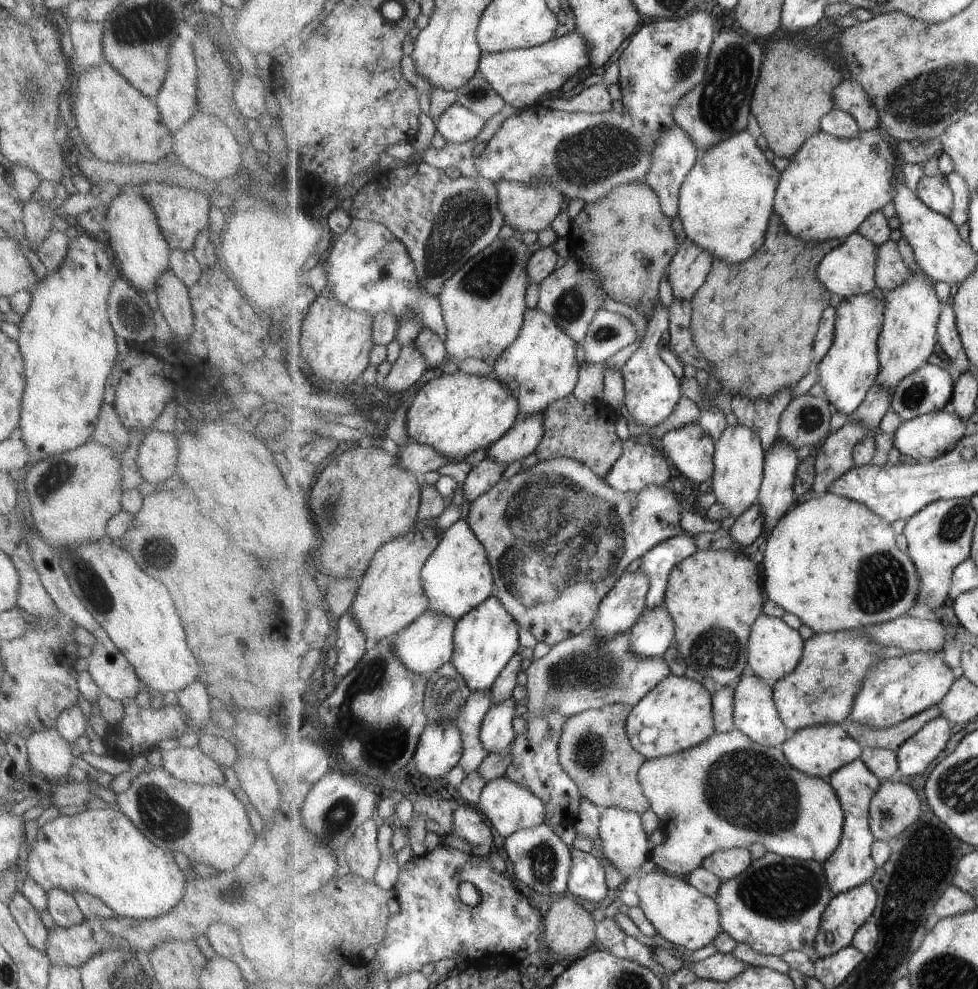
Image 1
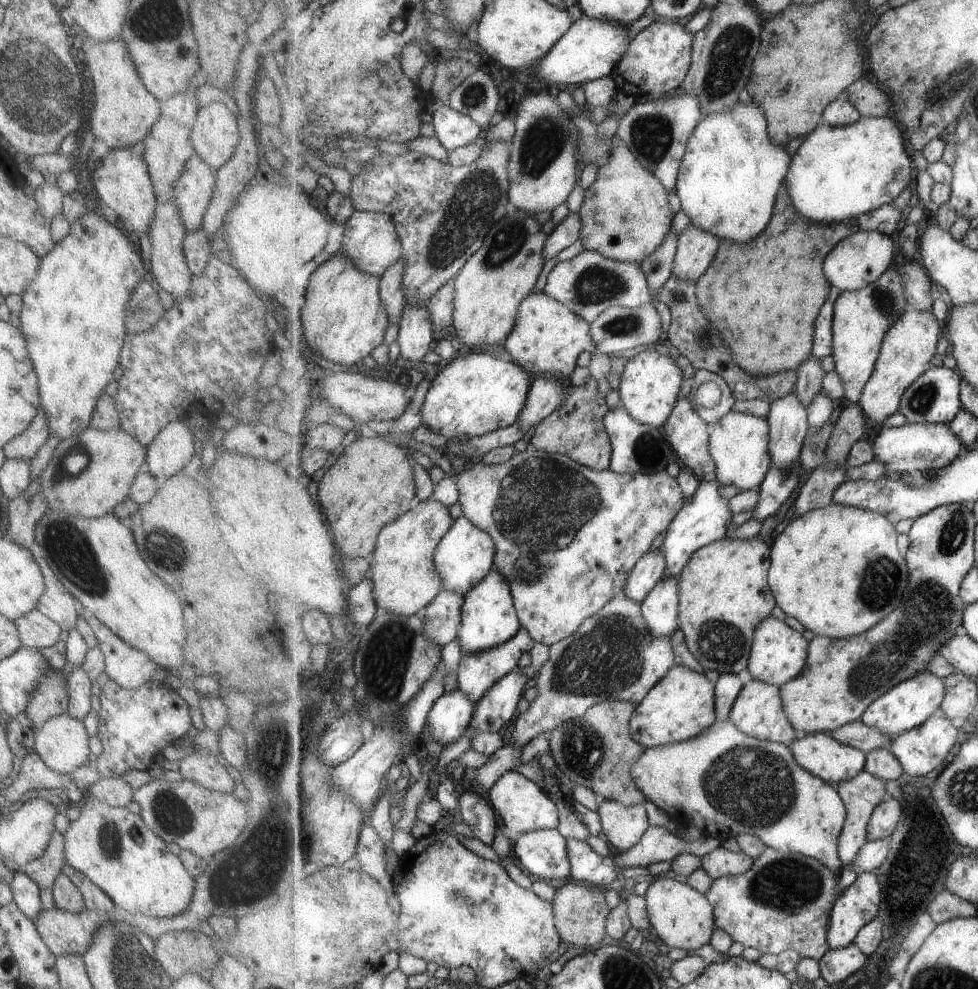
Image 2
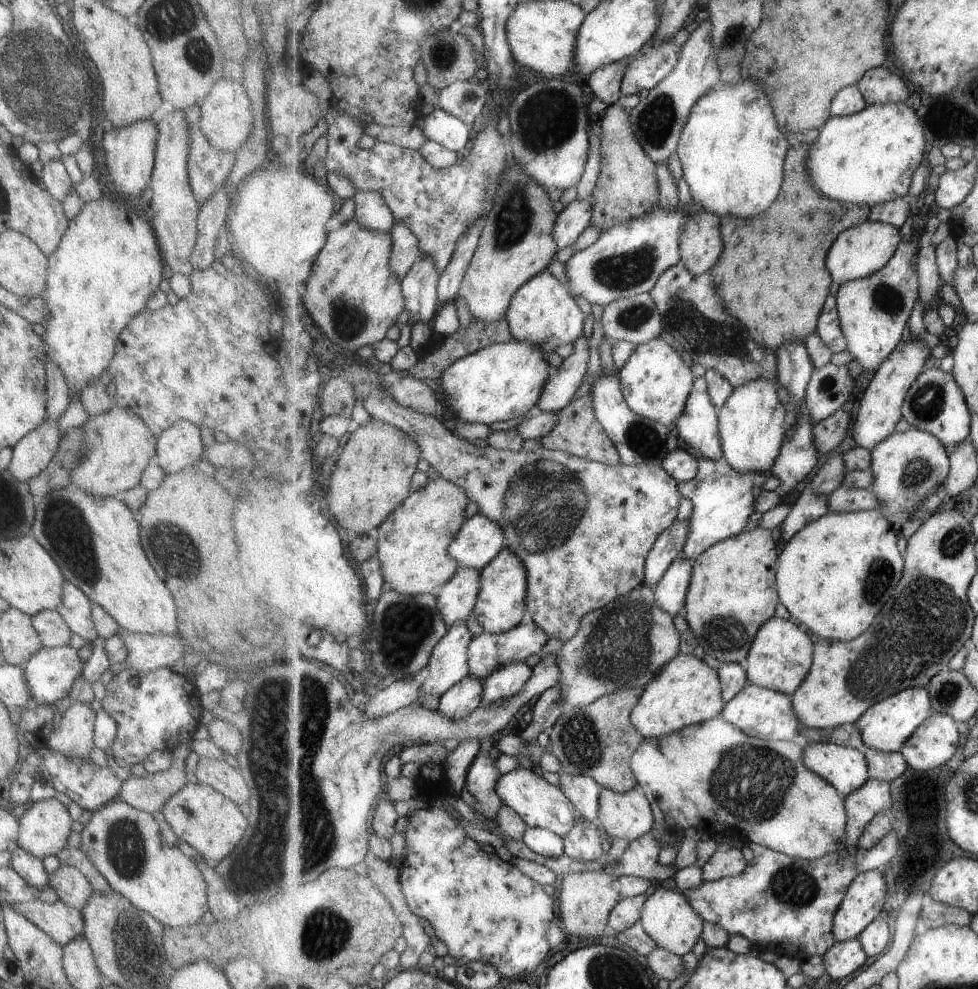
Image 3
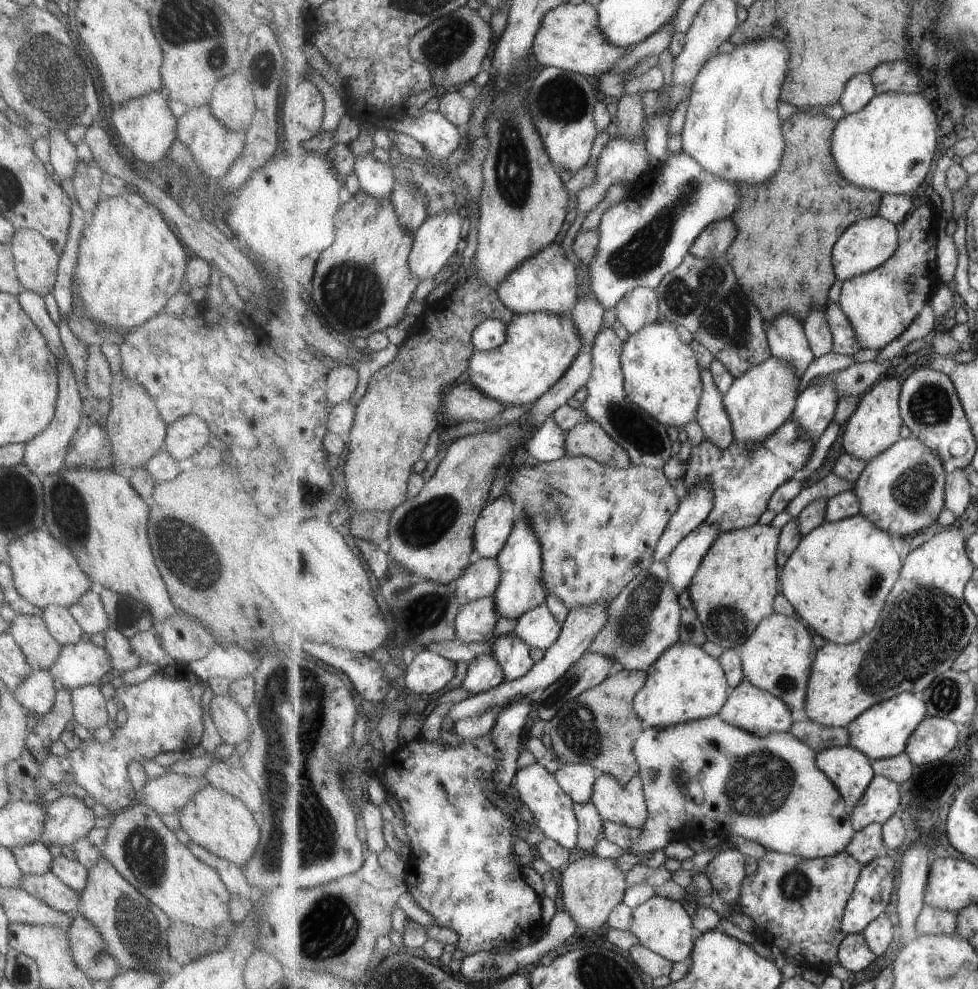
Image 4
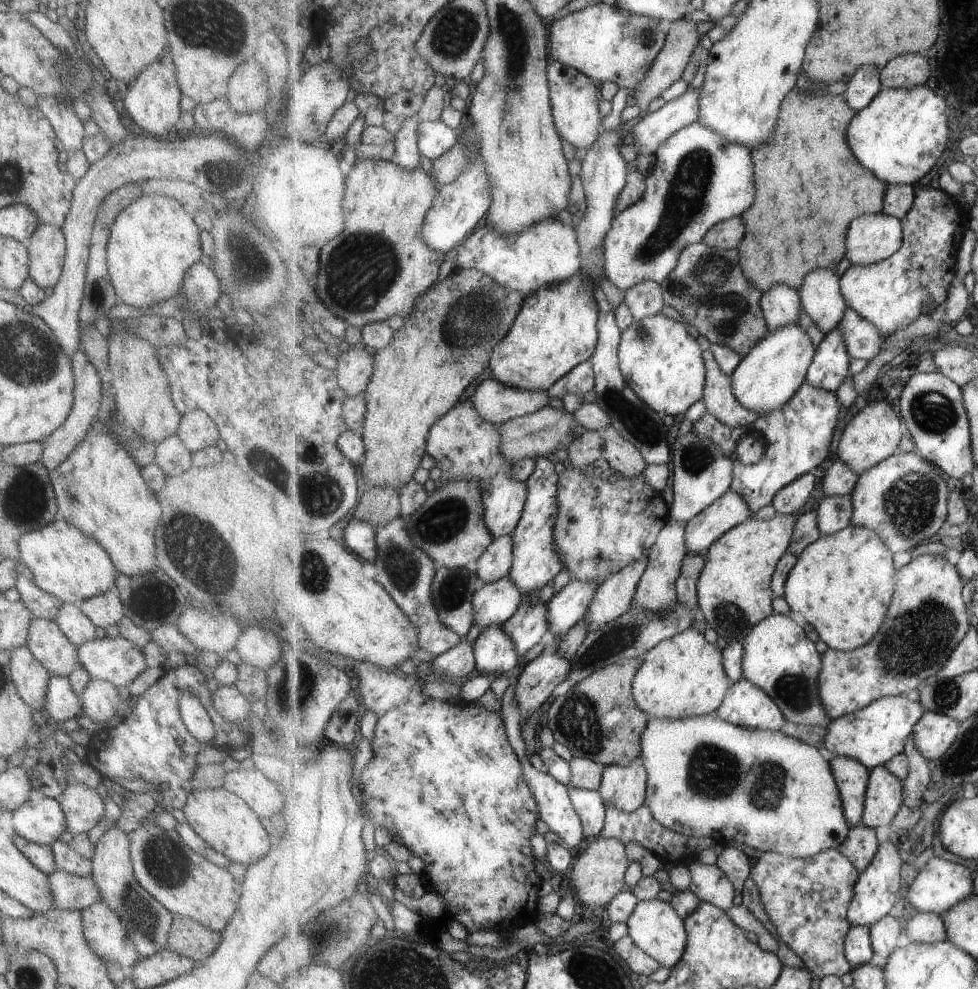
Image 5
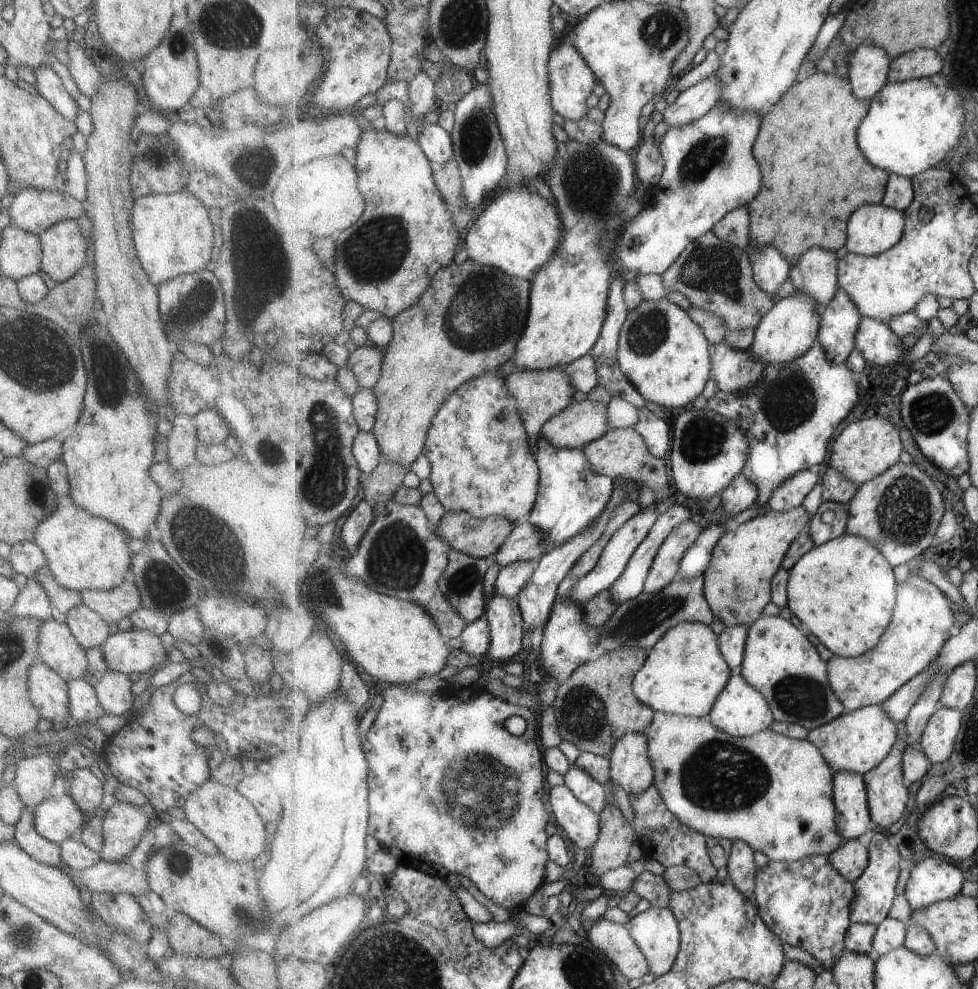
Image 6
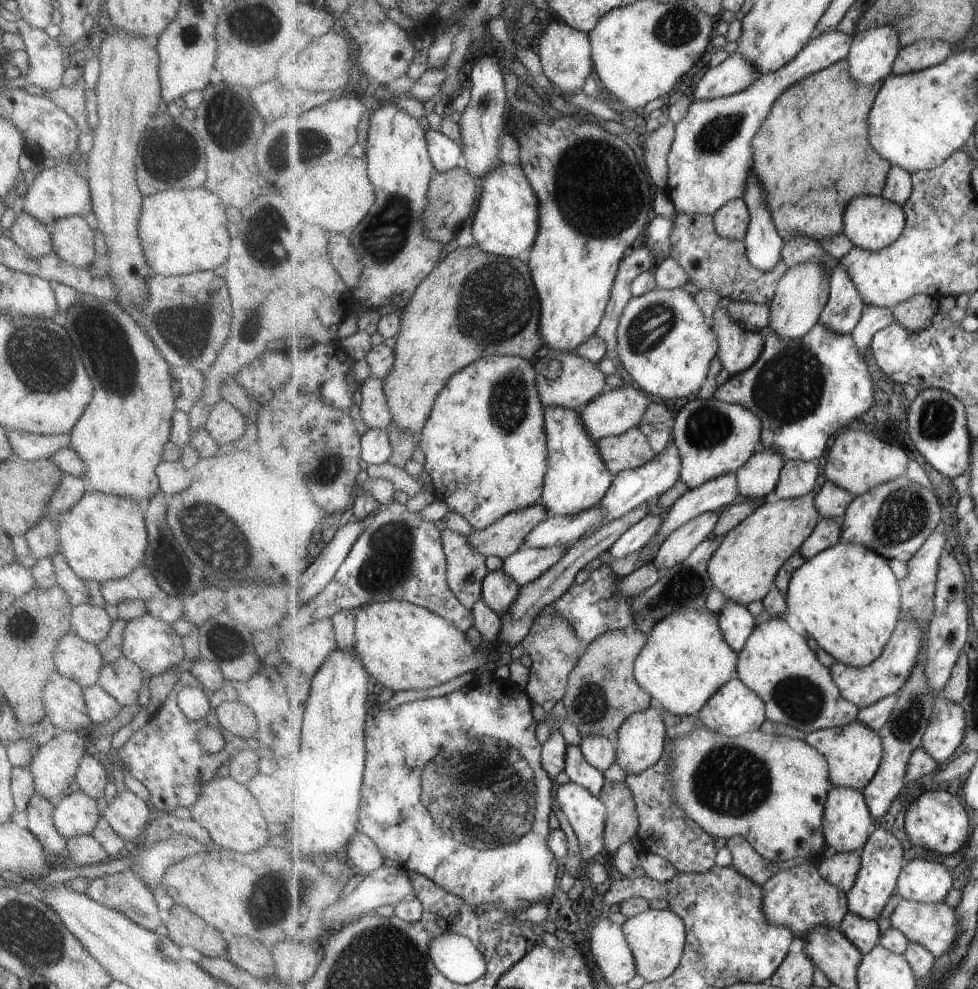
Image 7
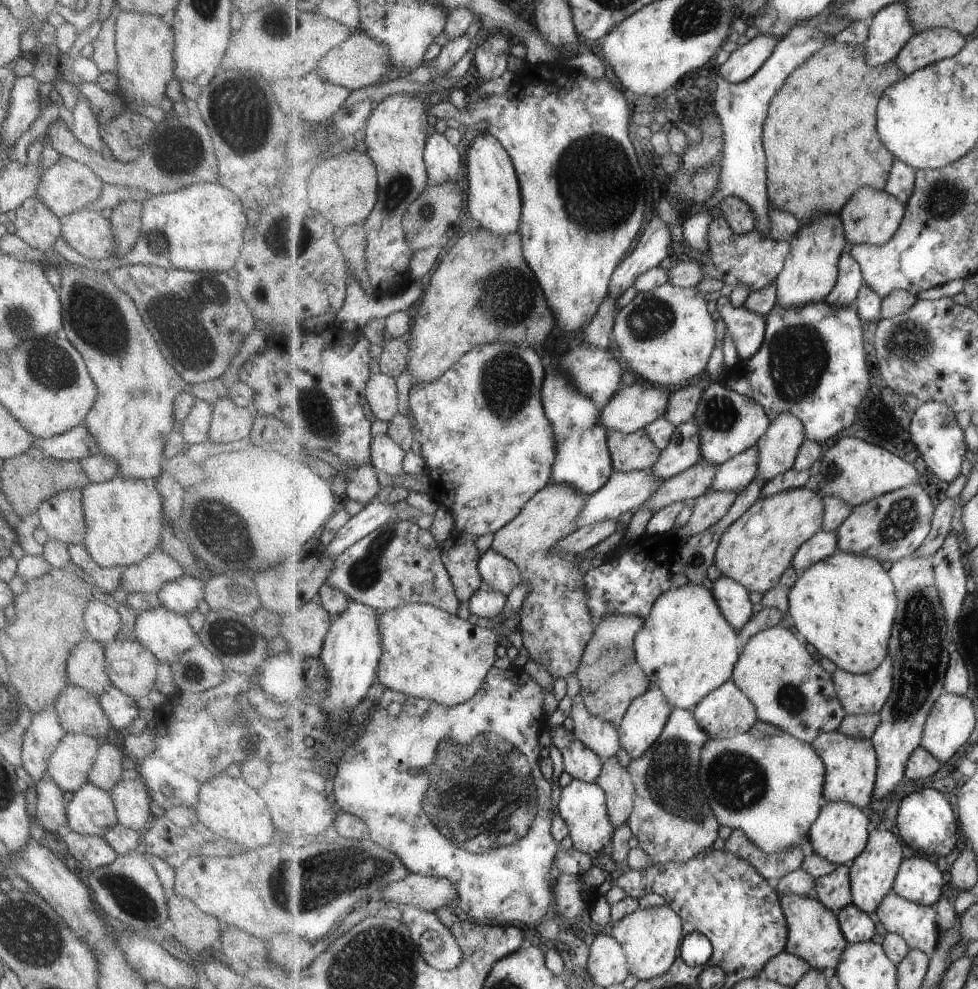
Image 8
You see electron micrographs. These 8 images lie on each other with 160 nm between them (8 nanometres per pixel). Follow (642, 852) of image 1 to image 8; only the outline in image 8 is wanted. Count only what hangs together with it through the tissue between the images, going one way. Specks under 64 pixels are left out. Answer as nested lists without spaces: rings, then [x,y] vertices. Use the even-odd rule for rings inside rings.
[[[650,686],[631,703],[617,725],[622,746],[632,759],[642,757],[654,746],[674,709],[659,687]]]

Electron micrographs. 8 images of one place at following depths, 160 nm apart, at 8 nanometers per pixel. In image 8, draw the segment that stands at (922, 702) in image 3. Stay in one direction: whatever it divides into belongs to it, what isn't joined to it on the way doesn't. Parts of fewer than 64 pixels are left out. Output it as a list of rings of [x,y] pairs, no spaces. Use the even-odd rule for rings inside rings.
[[[839,731],[821,733],[813,742],[815,750],[826,764],[826,802],[842,801],[857,805],[869,814],[869,804],[874,799],[874,788],[878,779],[878,754],[870,739],[848,737]]]

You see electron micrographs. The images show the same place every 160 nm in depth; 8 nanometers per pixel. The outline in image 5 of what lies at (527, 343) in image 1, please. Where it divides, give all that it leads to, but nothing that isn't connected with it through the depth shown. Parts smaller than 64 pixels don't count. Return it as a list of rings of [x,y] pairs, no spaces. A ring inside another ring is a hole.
[[[553,218],[527,228],[527,232],[512,236],[511,240],[499,236],[495,228],[489,228],[489,224],[483,224],[463,244],[457,246],[455,262],[457,269],[477,268],[503,288],[527,297],[533,292],[539,292],[541,288],[549,288],[551,284],[563,284],[565,280],[571,280],[571,276],[575,276],[582,268],[580,257],[581,250],[575,229],[563,224],[558,218]]]

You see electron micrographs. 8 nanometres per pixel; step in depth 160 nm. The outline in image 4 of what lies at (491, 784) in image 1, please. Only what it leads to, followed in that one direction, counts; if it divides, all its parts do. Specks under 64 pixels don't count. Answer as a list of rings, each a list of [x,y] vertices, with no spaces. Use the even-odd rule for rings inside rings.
[[[534,763],[517,772],[514,779],[515,790],[520,802],[533,813],[535,824],[547,839],[555,840],[568,850],[578,847],[580,825],[575,814],[575,802],[561,788],[558,778],[541,764]]]

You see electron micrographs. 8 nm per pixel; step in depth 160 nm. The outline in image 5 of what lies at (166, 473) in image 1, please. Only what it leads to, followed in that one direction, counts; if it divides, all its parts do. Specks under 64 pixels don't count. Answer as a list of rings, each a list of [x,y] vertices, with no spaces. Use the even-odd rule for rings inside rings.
[[[190,411],[181,415],[175,436],[181,440],[183,448],[190,453],[207,446],[214,446],[219,440],[215,424],[202,411]]]

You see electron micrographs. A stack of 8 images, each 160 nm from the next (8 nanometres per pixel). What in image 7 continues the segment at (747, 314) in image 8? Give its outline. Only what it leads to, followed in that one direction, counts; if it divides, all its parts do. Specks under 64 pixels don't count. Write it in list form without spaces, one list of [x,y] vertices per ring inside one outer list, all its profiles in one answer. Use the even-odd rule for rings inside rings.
[[[716,306],[713,328],[719,342],[718,357],[730,376],[751,368],[763,354],[764,332],[747,332],[726,308]]]

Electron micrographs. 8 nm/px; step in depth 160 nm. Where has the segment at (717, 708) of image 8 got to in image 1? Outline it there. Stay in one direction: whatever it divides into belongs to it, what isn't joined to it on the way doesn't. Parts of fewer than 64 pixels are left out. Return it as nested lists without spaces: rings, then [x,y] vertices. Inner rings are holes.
[[[746,673],[735,687],[734,719],[736,728],[751,737],[751,740],[767,747],[781,746],[794,733],[787,728],[775,702],[774,688],[755,674]]]

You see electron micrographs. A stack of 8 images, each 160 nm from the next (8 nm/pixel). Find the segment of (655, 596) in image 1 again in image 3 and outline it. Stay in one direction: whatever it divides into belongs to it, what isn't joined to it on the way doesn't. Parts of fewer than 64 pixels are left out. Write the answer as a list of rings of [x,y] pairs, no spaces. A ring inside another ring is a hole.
[[[703,456],[698,458],[698,474],[695,480],[679,484],[682,496],[690,499],[694,505],[692,515],[688,518],[690,532],[687,544],[681,556],[695,560],[715,544],[742,534],[751,522],[751,516],[755,514],[755,498],[757,494],[764,492],[763,486],[767,478],[768,476],[759,472],[739,472],[725,461],[715,462]]]

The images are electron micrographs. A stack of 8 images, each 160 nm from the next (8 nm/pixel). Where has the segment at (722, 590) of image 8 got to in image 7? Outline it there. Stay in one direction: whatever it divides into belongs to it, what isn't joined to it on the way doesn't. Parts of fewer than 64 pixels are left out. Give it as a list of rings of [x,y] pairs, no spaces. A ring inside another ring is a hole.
[[[728,602],[718,614],[721,633],[738,654],[745,648],[758,623],[745,604]]]

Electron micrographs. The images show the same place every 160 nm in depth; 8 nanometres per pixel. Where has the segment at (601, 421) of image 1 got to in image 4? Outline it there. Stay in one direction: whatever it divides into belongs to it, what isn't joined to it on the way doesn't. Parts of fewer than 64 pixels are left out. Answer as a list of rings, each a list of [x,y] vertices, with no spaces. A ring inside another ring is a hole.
[[[591,419],[567,432],[565,448],[570,456],[587,456],[609,467],[627,469],[633,466],[630,453],[601,424]]]

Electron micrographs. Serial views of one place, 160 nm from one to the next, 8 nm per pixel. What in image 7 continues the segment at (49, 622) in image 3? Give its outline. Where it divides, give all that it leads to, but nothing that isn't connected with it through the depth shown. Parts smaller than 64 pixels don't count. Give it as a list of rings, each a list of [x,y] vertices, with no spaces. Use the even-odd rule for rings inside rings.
[[[91,604],[73,606],[67,620],[69,620],[69,633],[95,645],[107,636],[112,624],[103,607]]]

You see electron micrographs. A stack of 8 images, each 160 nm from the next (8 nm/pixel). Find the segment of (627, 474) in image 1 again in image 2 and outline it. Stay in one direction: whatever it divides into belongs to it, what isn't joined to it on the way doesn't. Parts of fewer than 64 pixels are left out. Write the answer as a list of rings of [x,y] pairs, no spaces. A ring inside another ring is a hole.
[[[621,403],[607,411],[605,424],[613,448],[610,468],[616,473],[658,473],[667,470],[676,451],[662,427],[635,420]]]

